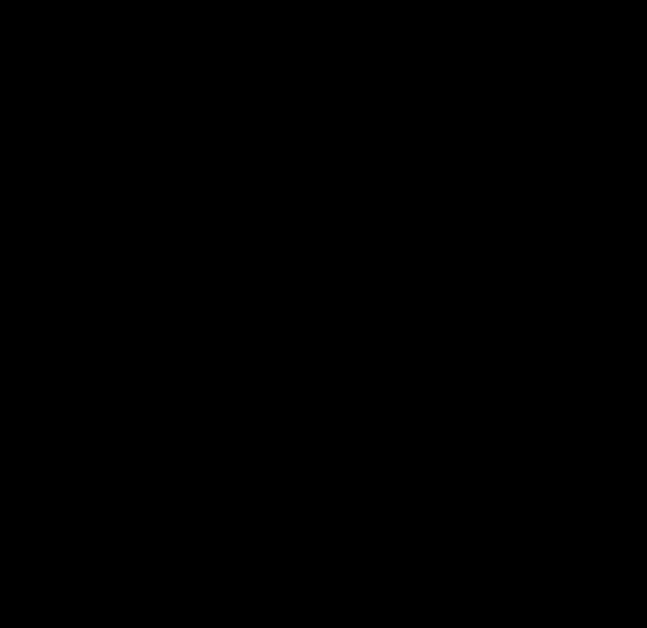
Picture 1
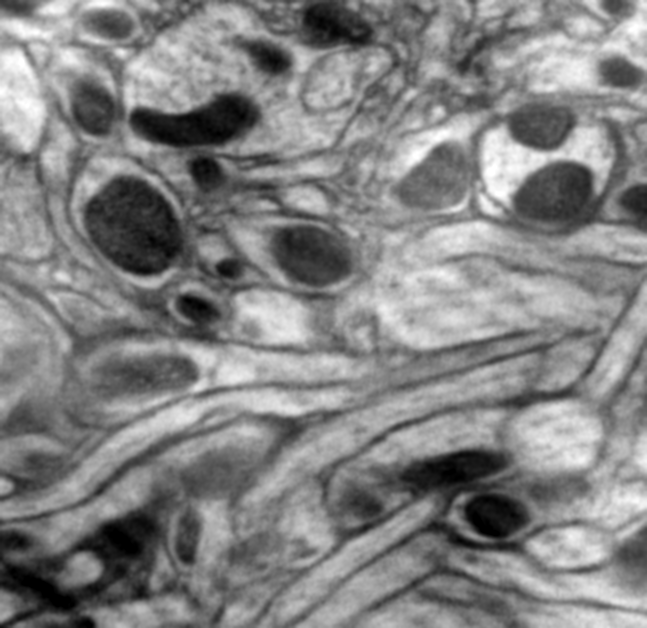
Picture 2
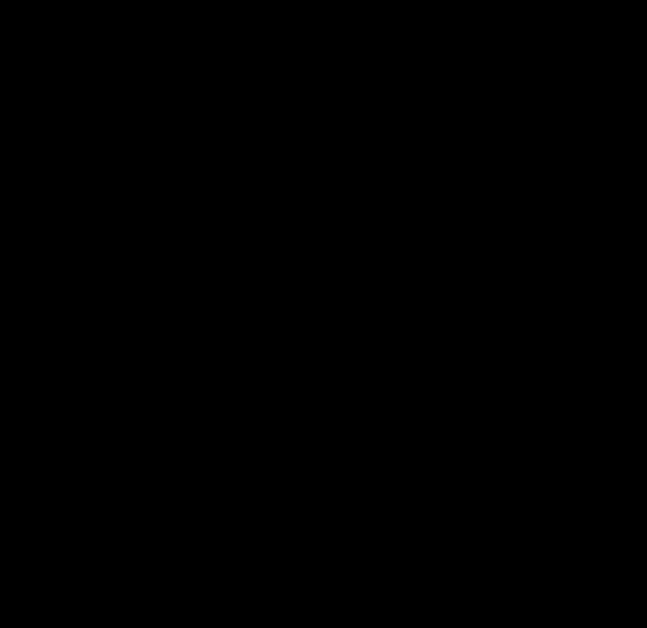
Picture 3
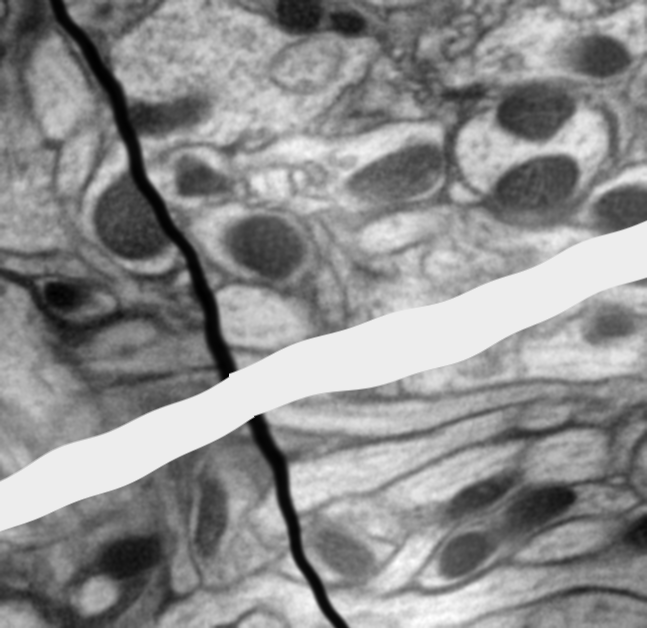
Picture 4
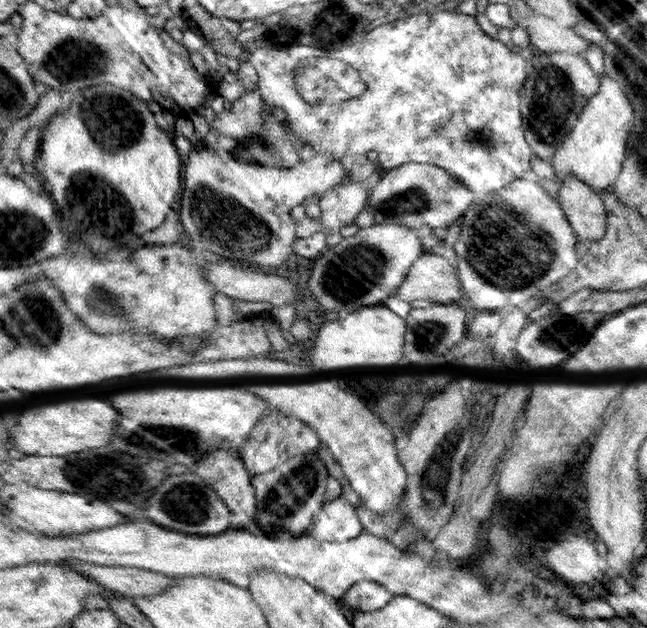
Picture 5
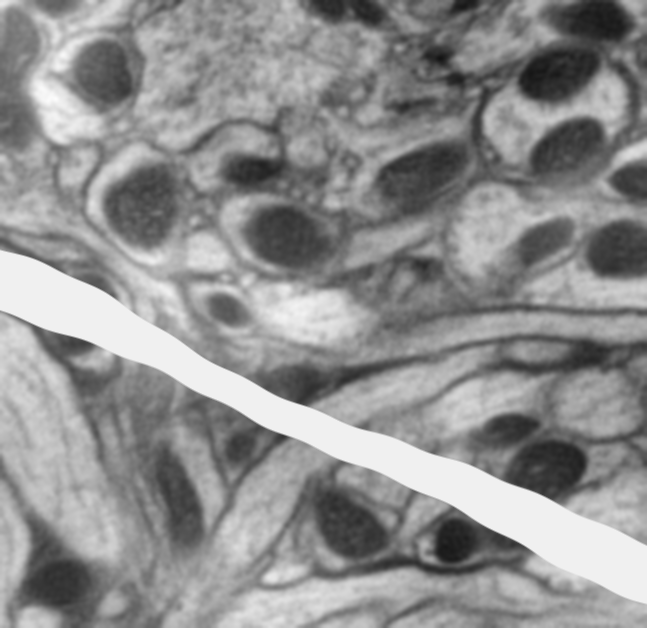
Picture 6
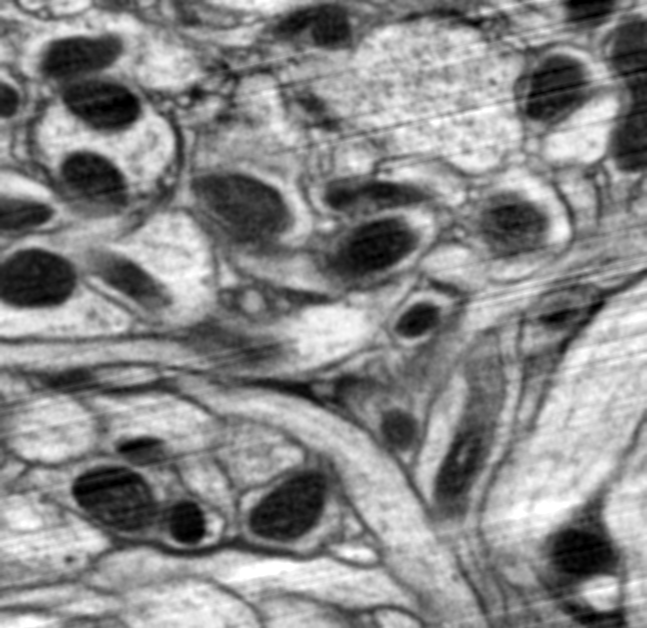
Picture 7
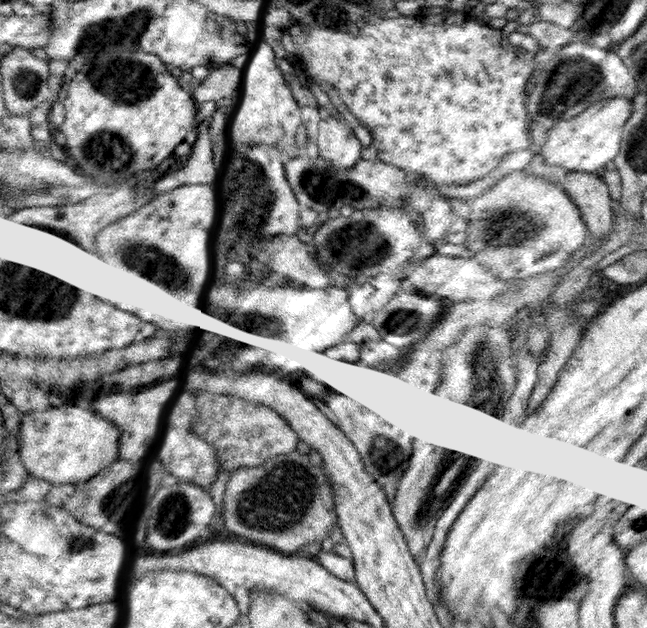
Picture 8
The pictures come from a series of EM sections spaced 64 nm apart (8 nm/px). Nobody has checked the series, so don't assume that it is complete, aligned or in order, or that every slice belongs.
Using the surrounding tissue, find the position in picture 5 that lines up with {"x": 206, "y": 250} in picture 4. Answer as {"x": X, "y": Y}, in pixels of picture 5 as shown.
{"x": 399, "y": 271}

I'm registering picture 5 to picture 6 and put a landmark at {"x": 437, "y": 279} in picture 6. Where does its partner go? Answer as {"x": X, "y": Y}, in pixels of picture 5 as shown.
{"x": 236, "y": 331}

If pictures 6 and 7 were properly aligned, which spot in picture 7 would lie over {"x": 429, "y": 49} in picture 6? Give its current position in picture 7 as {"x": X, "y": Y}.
{"x": 222, "y": 60}

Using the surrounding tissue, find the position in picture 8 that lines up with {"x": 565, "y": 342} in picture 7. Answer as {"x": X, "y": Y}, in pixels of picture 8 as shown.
{"x": 583, "y": 331}

